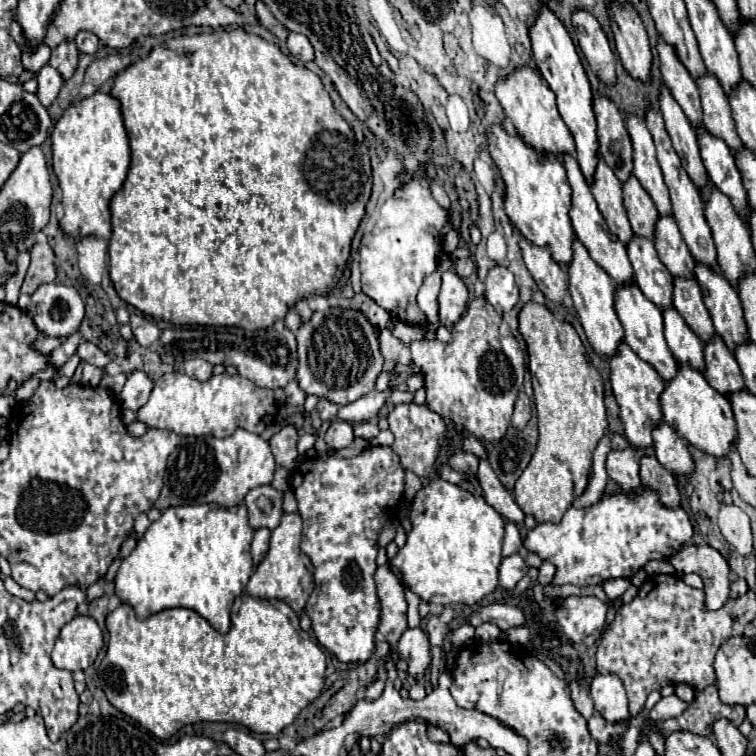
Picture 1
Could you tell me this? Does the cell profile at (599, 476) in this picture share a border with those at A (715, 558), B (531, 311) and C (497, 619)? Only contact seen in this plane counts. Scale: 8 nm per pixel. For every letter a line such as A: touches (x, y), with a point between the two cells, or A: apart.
A: apart
B: touches (591, 467)
C: apart

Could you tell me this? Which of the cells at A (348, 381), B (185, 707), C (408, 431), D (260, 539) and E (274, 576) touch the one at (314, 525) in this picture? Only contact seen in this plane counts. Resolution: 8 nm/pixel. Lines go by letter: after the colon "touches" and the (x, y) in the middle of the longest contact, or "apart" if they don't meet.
A: apart
B: touches (322, 647)
C: touches (398, 457)
D: apart
E: touches (307, 555)

